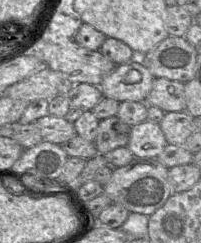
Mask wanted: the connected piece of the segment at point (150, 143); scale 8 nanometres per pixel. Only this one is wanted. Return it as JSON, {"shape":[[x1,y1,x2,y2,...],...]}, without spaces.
{"shape":[[145,120,131,127,127,147,136,159,155,159,167,145,158,123]]}

